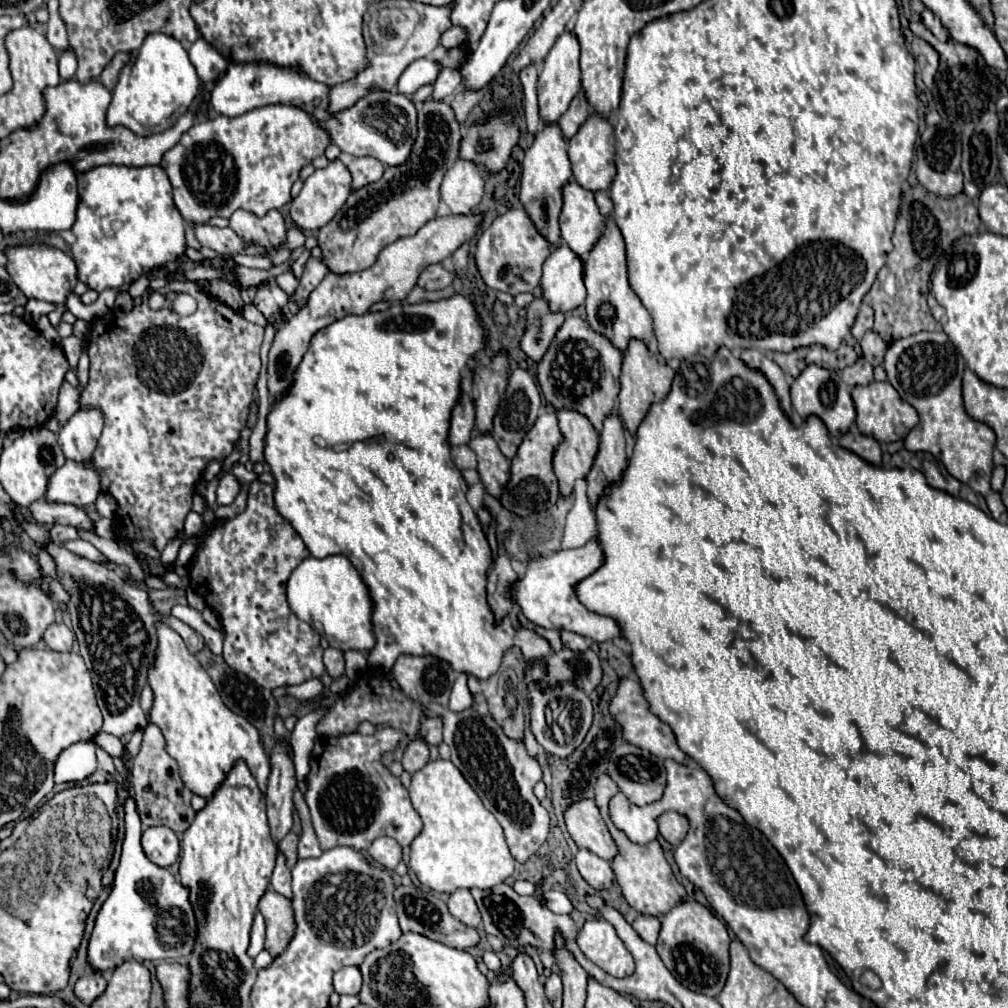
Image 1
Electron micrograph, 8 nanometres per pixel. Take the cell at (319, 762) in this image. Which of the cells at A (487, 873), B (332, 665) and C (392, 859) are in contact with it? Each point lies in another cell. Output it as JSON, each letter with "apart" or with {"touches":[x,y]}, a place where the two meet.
{"A":{"touches":[418,815]},"B":"apart","C":{"touches":[385,835]}}

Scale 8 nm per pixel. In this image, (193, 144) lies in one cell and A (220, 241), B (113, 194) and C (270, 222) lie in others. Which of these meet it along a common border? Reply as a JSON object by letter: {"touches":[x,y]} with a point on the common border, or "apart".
{"A":{"touches":[201,223]},"B":{"touches":[172,194]},"C":{"touches":[253,213]}}

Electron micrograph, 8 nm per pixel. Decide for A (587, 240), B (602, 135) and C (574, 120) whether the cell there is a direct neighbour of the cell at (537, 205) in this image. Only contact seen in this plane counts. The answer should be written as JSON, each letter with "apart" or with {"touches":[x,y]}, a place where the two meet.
{"A":{"touches":[561,209]},"B":{"touches":[569,160]},"C":{"touches":[561,133]}}

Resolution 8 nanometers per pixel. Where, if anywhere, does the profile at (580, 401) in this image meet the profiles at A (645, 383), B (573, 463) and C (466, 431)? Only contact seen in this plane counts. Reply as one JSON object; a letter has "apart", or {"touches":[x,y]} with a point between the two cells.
{"A":{"touches":[620,382]},"B":{"touches":[582,415]},"C":"apart"}

